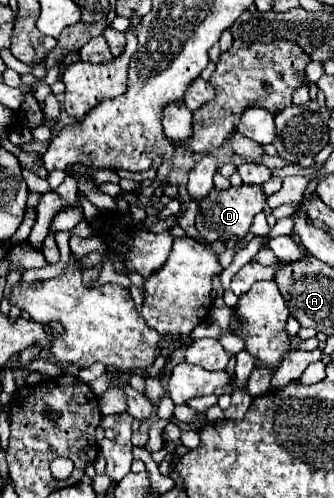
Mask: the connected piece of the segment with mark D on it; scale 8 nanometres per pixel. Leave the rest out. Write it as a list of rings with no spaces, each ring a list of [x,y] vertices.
[[[241,185],[241,187],[229,187],[225,191],[213,189],[211,197],[205,199],[199,207],[195,227],[201,233],[201,237],[205,237],[209,243],[243,239],[249,233],[253,217],[259,211],[263,211],[265,205],[267,205],[267,195],[261,185]]]

